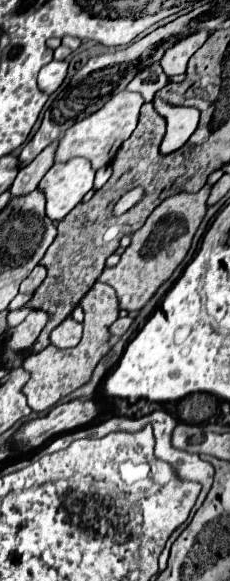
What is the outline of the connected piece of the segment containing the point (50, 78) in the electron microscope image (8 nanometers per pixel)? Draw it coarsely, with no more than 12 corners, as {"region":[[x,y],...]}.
{"region":[[51,60],[39,70],[39,88],[53,94],[67,76],[67,62]]}

